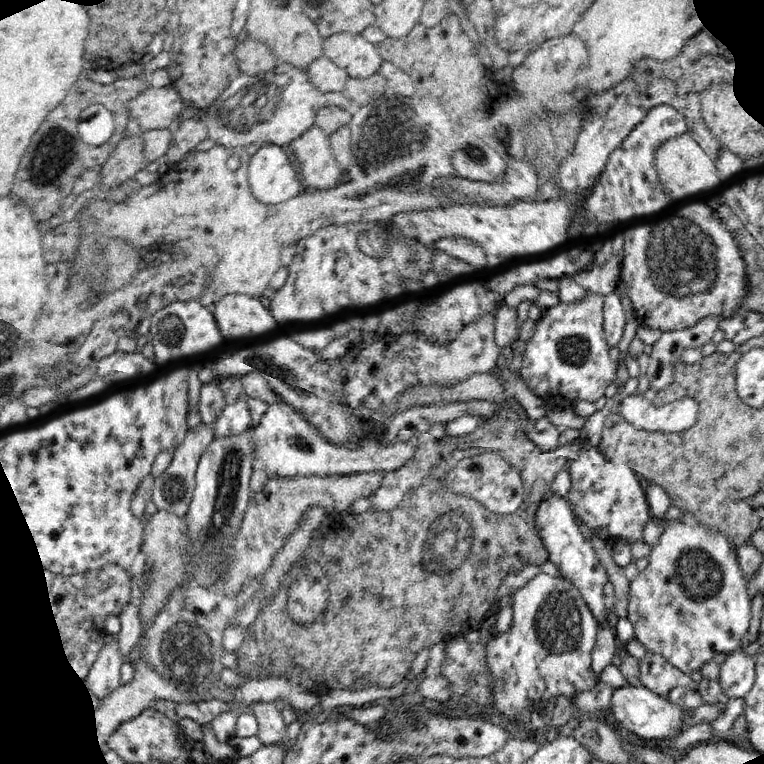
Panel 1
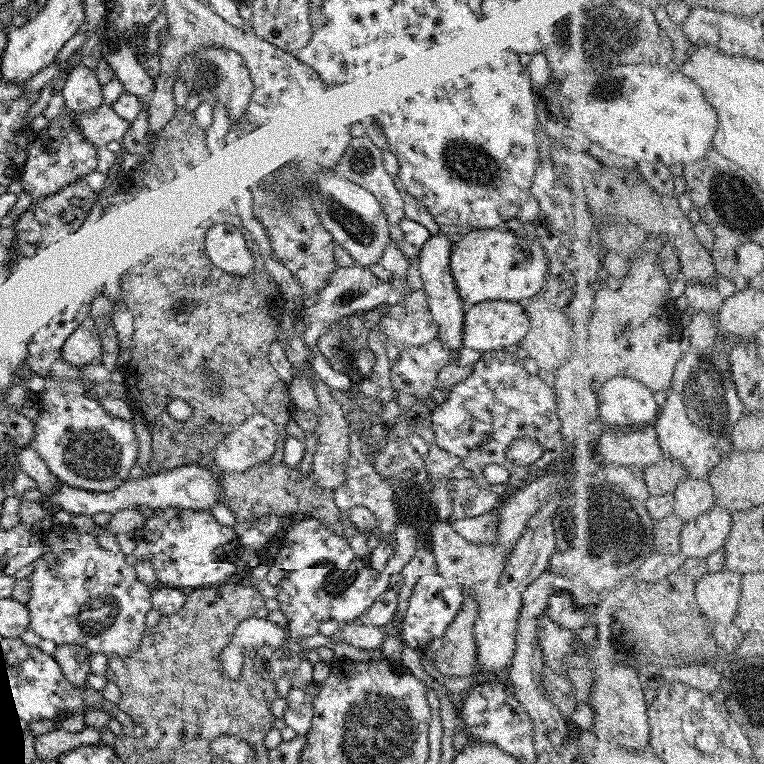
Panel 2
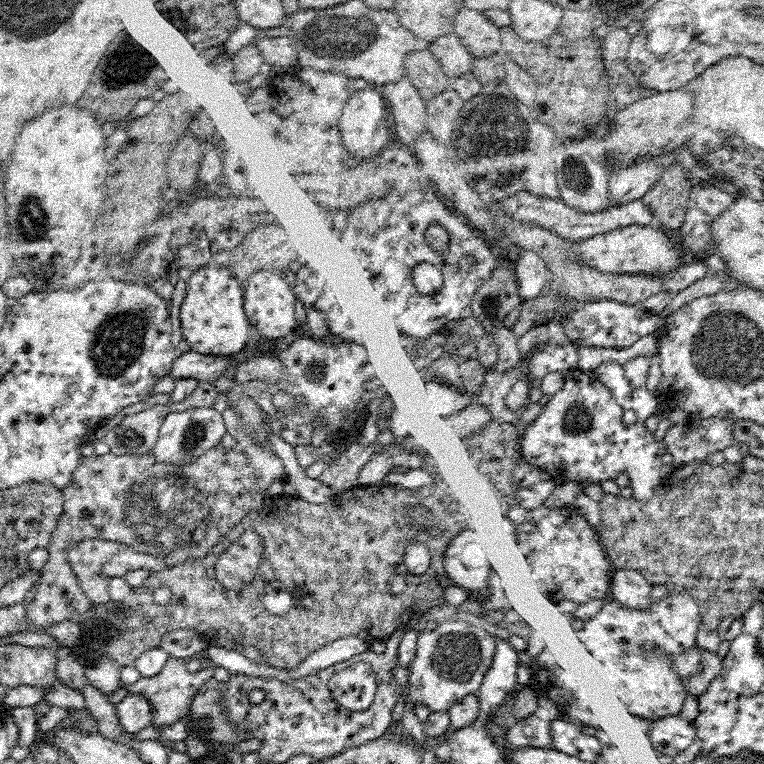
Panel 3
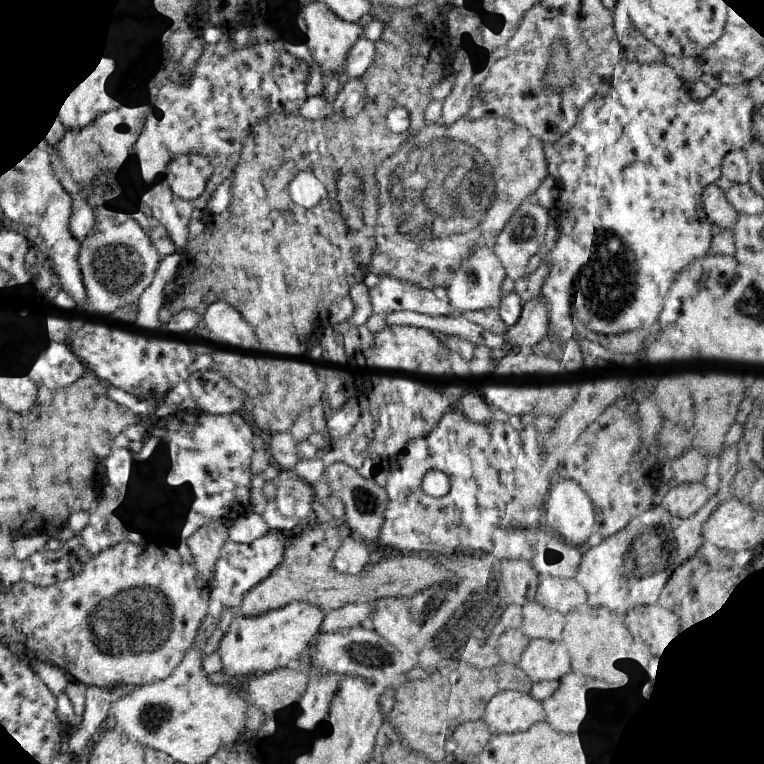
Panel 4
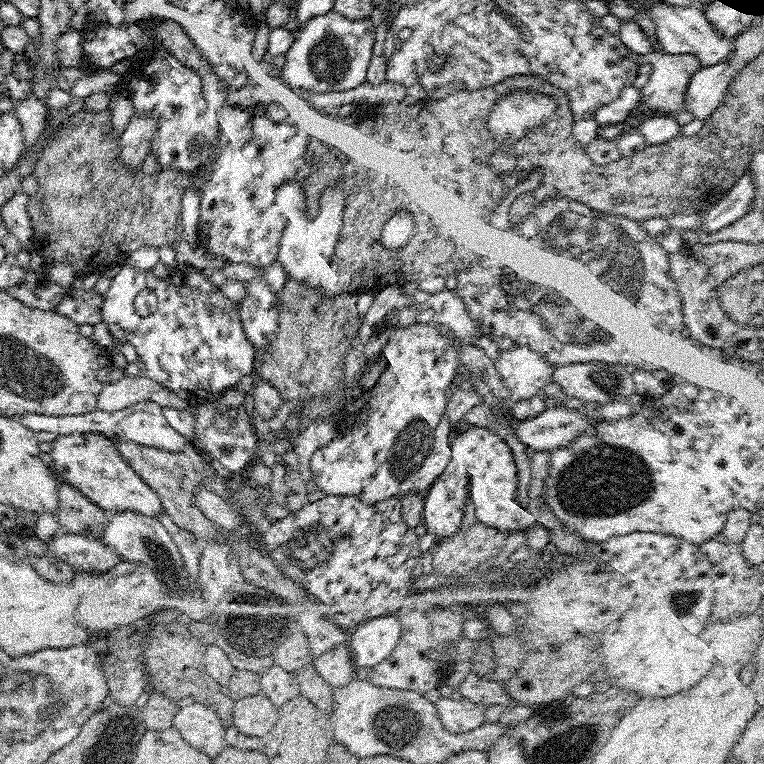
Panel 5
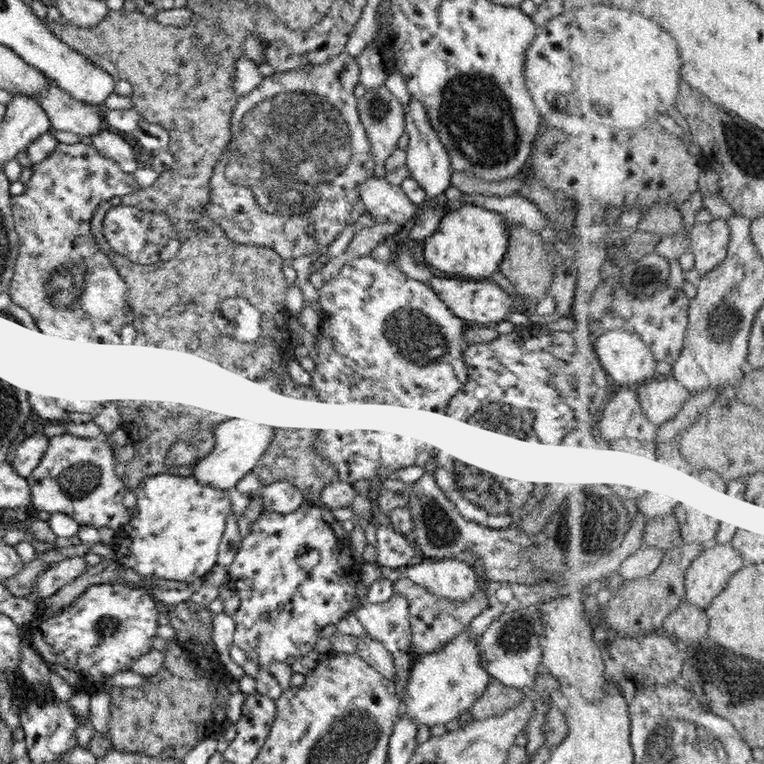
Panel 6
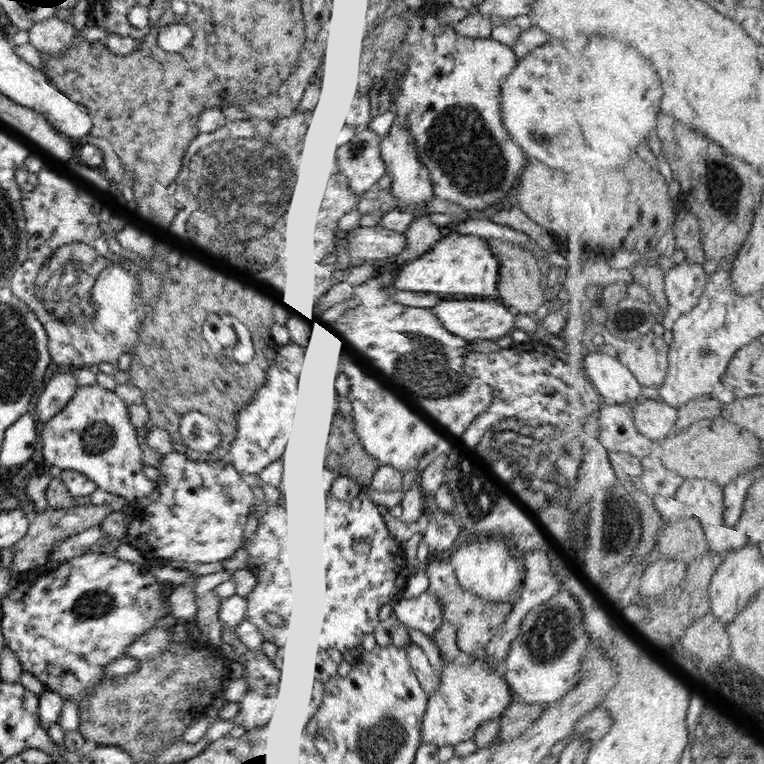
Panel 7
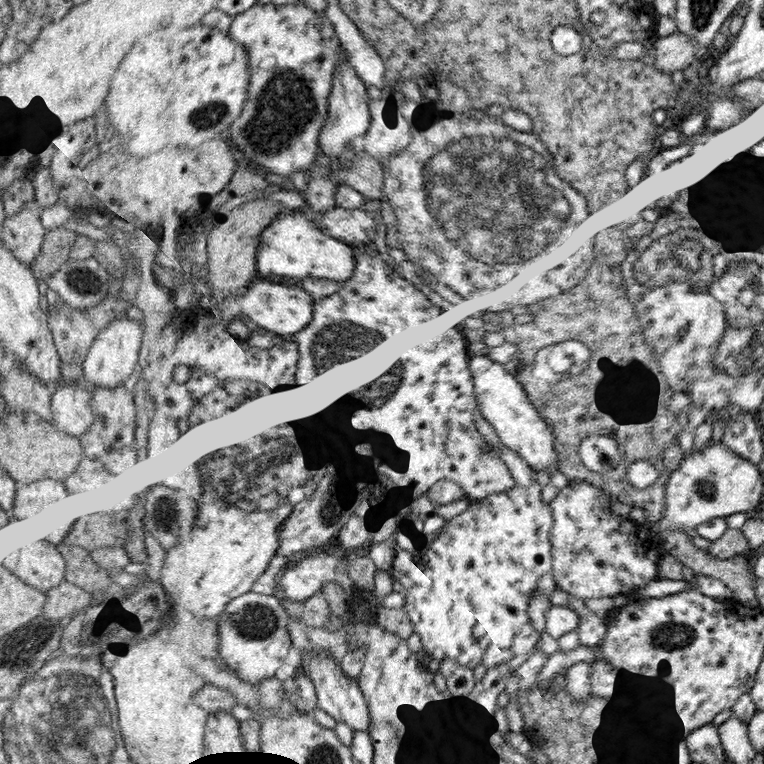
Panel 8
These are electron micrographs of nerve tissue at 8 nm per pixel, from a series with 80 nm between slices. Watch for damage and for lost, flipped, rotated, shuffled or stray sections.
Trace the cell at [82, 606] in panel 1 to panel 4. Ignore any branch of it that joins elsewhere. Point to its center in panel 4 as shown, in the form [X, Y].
[584, 26]

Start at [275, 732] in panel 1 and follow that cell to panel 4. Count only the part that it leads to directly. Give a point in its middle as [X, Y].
[329, 39]

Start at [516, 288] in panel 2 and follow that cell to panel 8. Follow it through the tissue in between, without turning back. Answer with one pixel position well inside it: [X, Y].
[294, 245]

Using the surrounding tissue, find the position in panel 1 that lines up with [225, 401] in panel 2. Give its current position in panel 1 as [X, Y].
[456, 523]

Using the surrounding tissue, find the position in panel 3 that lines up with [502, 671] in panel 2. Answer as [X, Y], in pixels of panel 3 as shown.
[652, 235]

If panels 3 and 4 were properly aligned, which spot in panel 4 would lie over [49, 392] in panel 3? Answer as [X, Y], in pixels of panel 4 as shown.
[622, 179]

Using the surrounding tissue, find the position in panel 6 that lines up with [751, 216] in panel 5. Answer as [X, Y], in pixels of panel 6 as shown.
[221, 1]

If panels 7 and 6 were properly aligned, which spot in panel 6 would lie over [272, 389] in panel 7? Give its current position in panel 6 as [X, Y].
[272, 369]

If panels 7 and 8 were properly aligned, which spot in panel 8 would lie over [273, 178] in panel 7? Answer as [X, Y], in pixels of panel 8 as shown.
[447, 172]

